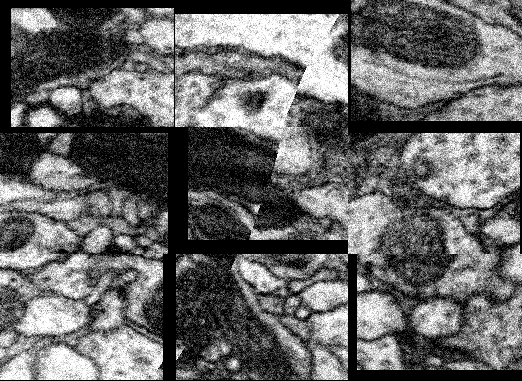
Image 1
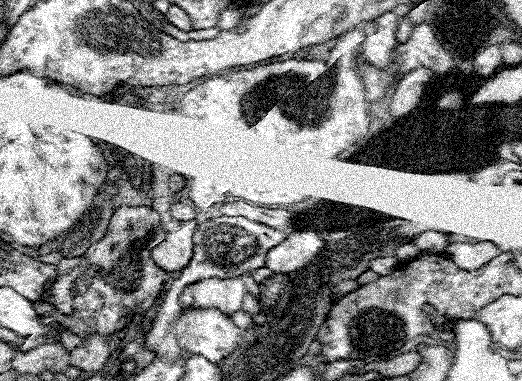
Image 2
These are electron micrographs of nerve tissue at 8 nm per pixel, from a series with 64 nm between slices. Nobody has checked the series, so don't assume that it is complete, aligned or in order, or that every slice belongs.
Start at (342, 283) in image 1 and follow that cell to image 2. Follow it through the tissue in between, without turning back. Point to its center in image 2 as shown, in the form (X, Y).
(225, 295)

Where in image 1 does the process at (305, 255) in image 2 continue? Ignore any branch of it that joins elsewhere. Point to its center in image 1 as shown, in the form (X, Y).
(259, 277)

